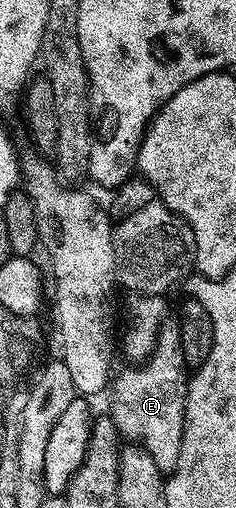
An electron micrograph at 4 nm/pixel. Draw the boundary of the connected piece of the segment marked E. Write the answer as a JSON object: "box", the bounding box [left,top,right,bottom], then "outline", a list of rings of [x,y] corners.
{"box":[112,322,188,473],"outline":[[[163,322],[154,352],[139,367],[142,367],[139,371],[126,371],[119,379],[117,376],[113,380],[112,418],[123,440],[145,449],[160,470],[169,473],[173,471],[180,453],[188,382],[188,368],[177,322]]]}

